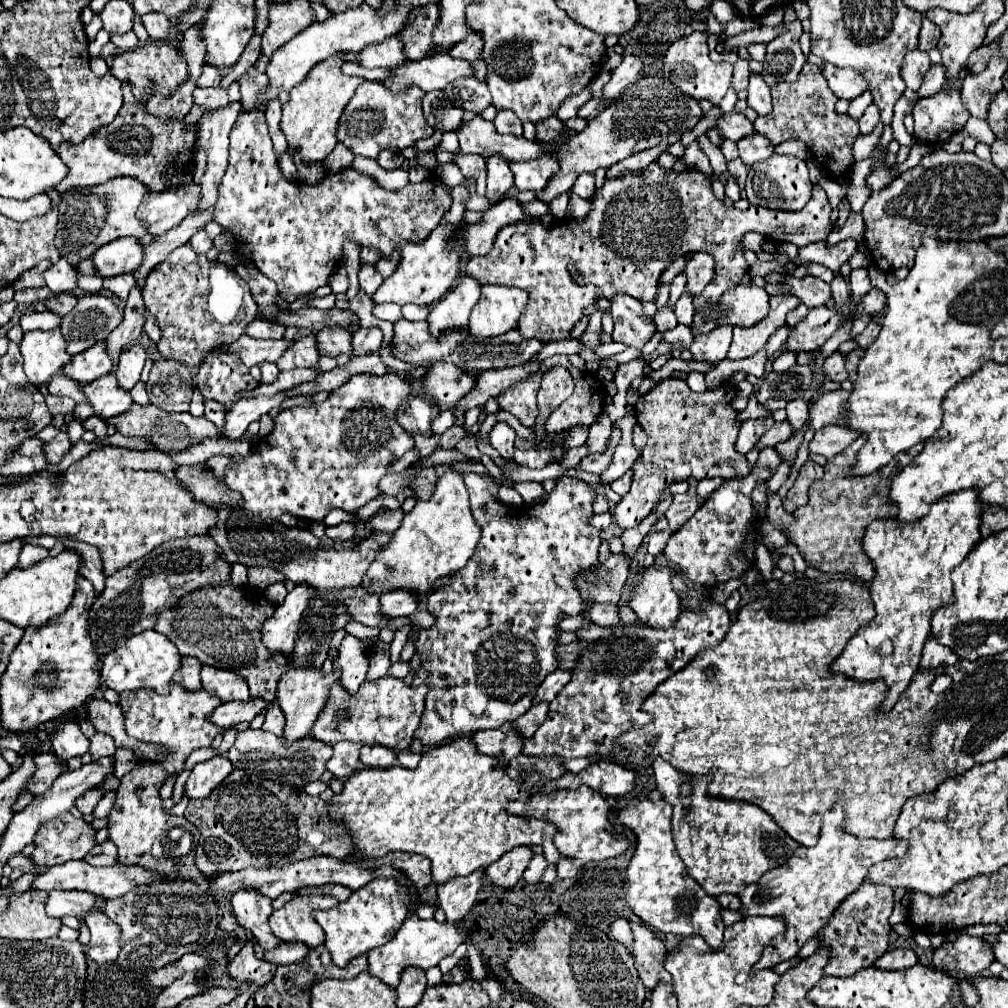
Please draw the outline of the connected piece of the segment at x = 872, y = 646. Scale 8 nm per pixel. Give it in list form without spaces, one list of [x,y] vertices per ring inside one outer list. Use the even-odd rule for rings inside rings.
[[[970,487],[962,489],[956,493],[950,493],[930,505],[928,515],[912,521],[912,523],[900,523],[898,519],[874,519],[870,527],[866,529],[864,535],[864,551],[872,559],[876,567],[876,575],[870,583],[870,595],[876,607],[876,617],[872,623],[862,627],[846,645],[842,655],[834,661],[832,671],[844,673],[848,677],[854,677],[858,681],[872,681],[872,679],[884,679],[886,685],[890,687],[880,711],[886,713],[894,707],[894,703],[900,699],[900,695],[908,689],[912,675],[920,667],[920,657],[922,657],[922,647],[930,635],[930,621],[932,615],[936,613],[938,607],[944,607],[954,601],[952,595],[952,581],[950,581],[950,571],[962,563],[962,559],[972,551],[972,547],[980,541],[980,523],[982,523],[982,499],[980,491]],[[884,639],[892,639],[894,651],[886,657],[880,655],[880,645]]]

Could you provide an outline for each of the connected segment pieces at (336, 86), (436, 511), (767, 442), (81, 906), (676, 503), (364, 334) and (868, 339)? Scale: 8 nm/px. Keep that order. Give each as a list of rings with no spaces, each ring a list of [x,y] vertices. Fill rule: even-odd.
[[[340,55],[318,63],[318,67],[310,71],[308,79],[304,79],[300,85],[294,87],[294,91],[290,91],[290,101],[284,103],[280,129],[284,131],[290,149],[300,147],[304,163],[324,161],[326,155],[336,147],[336,131],[340,115],[344,113],[344,107],[354,95],[356,87],[364,81],[362,77],[344,75],[340,69],[342,65],[344,59]]]
[[[450,467],[442,477],[438,477],[432,497],[426,501],[418,499],[414,509],[406,513],[402,527],[394,531],[392,541],[382,547],[378,559],[366,573],[366,591],[380,595],[384,591],[402,587],[424,595],[428,589],[432,589],[432,583],[438,577],[452,575],[466,565],[480,537],[482,527],[470,511],[462,473]]]
[[[782,421],[782,423],[774,423],[774,427],[770,431],[766,431],[766,435],[762,435],[762,439],[758,441],[758,449],[764,449],[764,447],[774,447],[776,443],[782,443],[786,441],[788,437],[792,435],[792,425],[790,421]]]
[[[52,891],[46,903],[46,911],[50,917],[74,915],[80,919],[92,911],[94,903],[98,903],[98,897],[88,891]]]
[[[688,493],[684,495],[674,495],[674,501],[670,505],[670,509],[666,511],[666,519],[668,519],[668,527],[672,531],[676,531],[678,527],[682,527],[682,523],[686,523],[686,519],[690,519],[690,515],[694,515],[694,511],[702,505],[702,499],[698,497],[688,497]]]
[[[360,327],[352,337],[354,355],[364,355],[364,353],[370,353],[370,351],[378,351],[380,345],[382,345],[382,337],[384,337],[384,333],[378,327],[368,327],[368,329]]]
[[[870,321],[870,323],[868,323],[868,327],[866,327],[866,329],[864,329],[864,331],[862,331],[854,341],[856,341],[860,347],[864,347],[864,349],[866,349],[870,343],[874,343],[874,339],[878,337],[878,331],[880,331],[880,323]]]

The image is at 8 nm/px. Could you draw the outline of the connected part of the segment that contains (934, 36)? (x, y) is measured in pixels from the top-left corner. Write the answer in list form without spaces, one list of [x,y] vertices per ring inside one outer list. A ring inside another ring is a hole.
[[[924,19],[924,21],[922,21],[922,31],[920,31],[920,45],[918,45],[918,49],[930,51],[932,47],[936,47],[938,39],[940,39],[938,25],[932,23],[930,19]]]

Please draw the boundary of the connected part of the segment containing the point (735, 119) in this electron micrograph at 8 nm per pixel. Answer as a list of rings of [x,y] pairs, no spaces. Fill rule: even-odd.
[[[726,113],[718,125],[716,125],[722,133],[724,139],[732,139],[732,141],[740,141],[742,137],[748,137],[754,133],[754,125],[744,117],[744,113]]]

